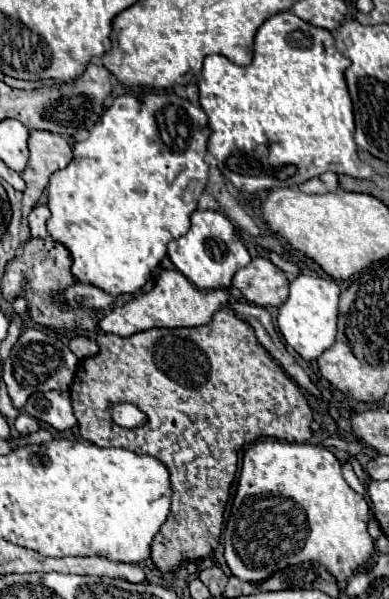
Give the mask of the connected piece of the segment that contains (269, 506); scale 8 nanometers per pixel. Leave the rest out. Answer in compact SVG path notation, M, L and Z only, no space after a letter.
M257 441L247 447L237 491L225 523L225 561L231 573L247 583L267 579L271 571L315 561L345 583L373 555L367 531L369 505L343 479L341 461L319 445Z

